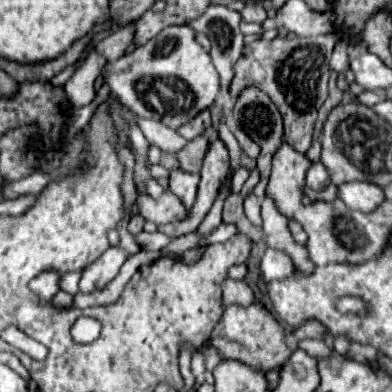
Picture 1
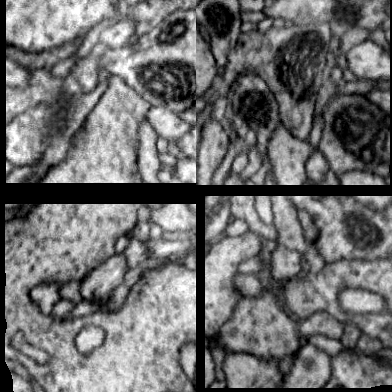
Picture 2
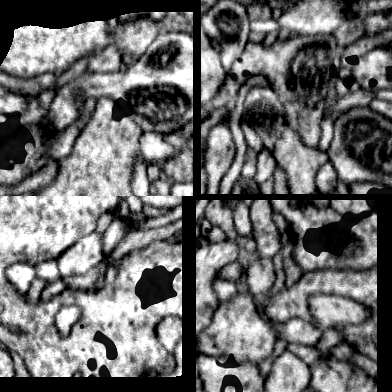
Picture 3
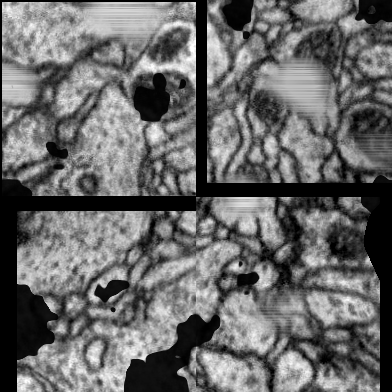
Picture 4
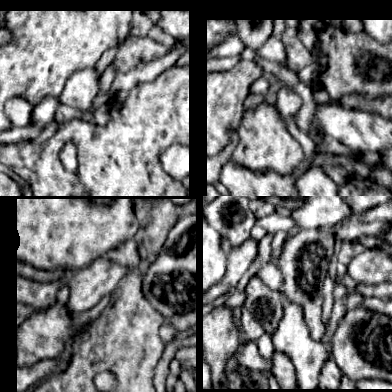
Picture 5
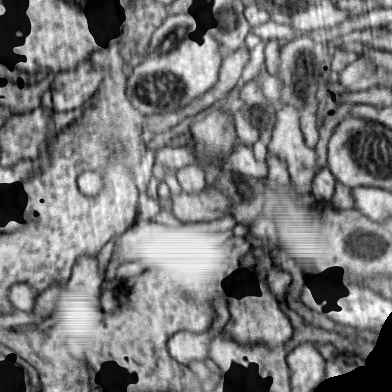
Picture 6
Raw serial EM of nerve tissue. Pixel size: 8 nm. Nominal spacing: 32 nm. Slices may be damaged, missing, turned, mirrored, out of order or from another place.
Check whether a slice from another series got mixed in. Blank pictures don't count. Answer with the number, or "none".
none

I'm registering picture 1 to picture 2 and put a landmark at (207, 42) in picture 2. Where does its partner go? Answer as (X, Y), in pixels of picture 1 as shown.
(210, 54)

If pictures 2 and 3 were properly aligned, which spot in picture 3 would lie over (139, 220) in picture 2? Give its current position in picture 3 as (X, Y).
(119, 197)

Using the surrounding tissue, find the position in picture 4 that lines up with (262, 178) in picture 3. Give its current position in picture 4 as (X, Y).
(267, 167)

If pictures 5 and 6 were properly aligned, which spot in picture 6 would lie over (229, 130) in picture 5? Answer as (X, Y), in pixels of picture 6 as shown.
(219, 307)

